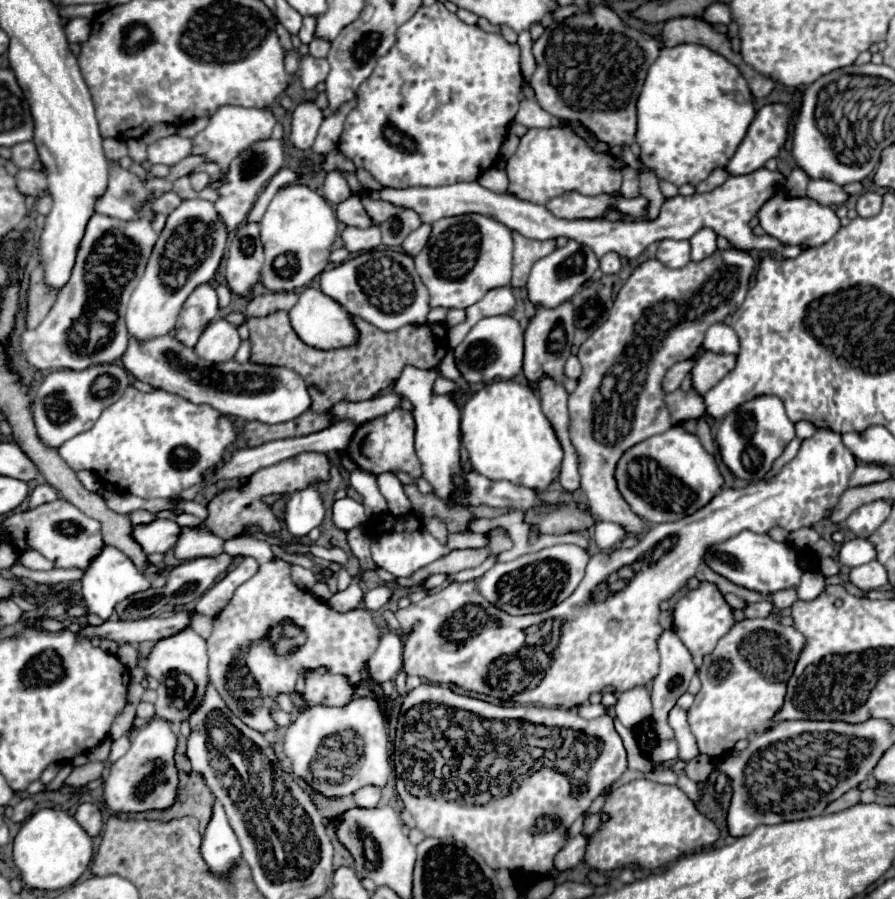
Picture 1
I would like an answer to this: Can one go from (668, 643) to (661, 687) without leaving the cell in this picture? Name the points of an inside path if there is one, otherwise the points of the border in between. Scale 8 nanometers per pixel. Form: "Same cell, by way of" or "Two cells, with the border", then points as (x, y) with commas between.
Same cell, by way of (676, 650)

